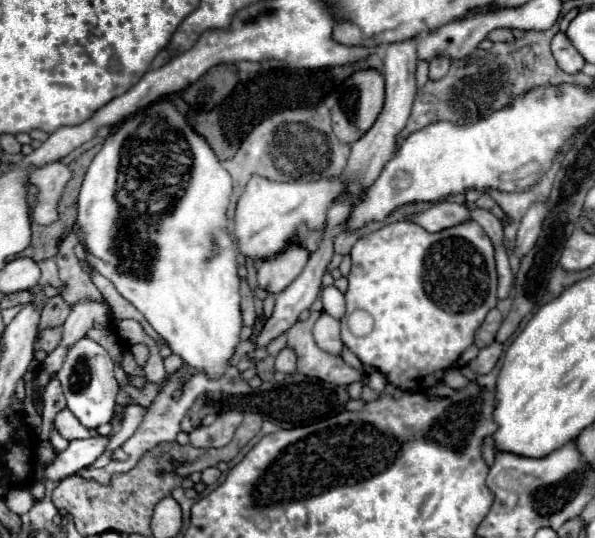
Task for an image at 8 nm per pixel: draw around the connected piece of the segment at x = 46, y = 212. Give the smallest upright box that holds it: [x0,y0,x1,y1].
[30,162,72,222]

